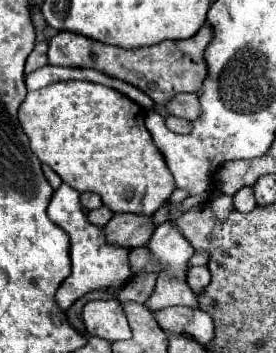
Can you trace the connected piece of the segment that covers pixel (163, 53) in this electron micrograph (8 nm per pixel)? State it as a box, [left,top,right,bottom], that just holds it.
[48,25,212,105]

